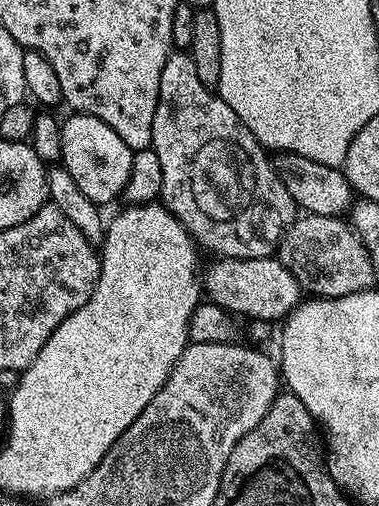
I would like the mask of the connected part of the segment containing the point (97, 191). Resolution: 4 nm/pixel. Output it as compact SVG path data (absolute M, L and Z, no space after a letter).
M71 114L68 120L62 121L61 166L69 170L73 182L93 203L106 206L110 200L115 200L124 195L126 184L129 182L131 168L134 165L134 155L130 146L121 142L117 130L105 126L101 118Z

